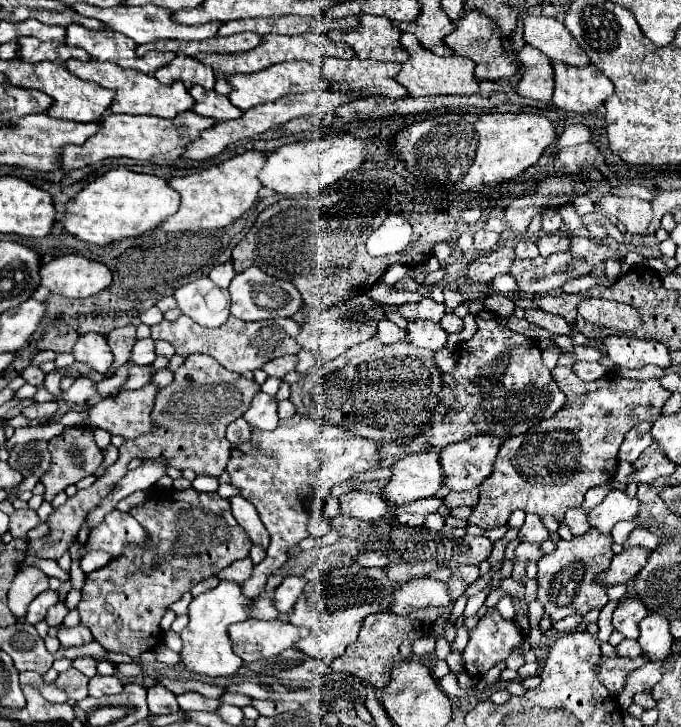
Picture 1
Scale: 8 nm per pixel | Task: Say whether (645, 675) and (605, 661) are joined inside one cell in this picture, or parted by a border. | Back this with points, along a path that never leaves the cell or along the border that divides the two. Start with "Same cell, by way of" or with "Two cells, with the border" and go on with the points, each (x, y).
Two cells, with the border (616, 698), (624, 691), (624, 684), (628, 674), (636, 671), (640, 666), (647, 664), (649, 661)

